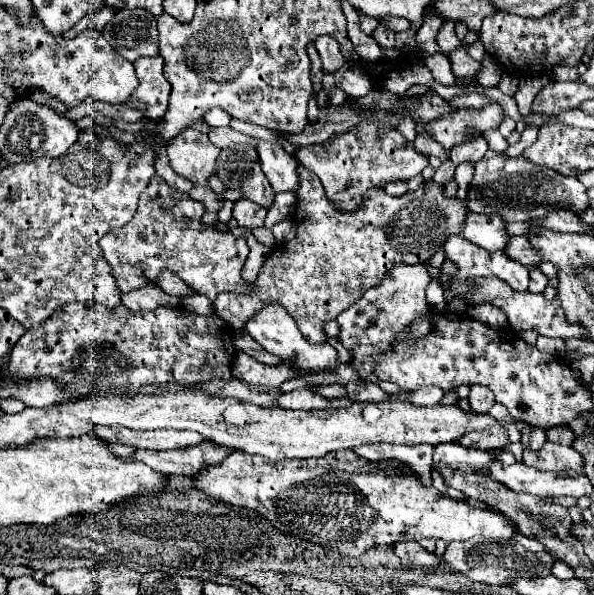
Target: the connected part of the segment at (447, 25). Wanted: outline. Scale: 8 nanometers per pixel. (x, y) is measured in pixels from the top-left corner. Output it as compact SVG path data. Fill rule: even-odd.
M443 22L441 32L437 36L437 42L441 42L441 50L443 52L451 52L451 50L455 50L461 44L459 38L457 38L457 34L453 32L453 24L451 22Z

